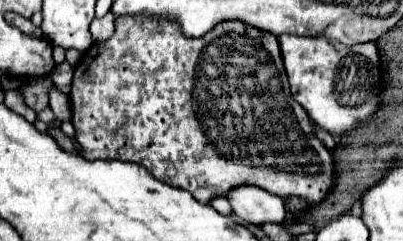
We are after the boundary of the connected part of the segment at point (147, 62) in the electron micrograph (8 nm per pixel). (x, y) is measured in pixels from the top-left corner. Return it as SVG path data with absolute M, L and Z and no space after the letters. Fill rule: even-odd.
M118 16L116 32L110 40L102 44L92 44L74 66L74 80L70 90L70 108L72 108L72 124L76 128L76 142L80 146L80 154L86 160L132 160L144 166L156 180L170 184L174 188L188 190L200 204L210 204L216 196L226 196L230 190L240 186L258 186L270 194L280 196L282 200L300 198L312 204L324 200L324 192L328 192L328 184L332 184L332 156L330 150L316 138L314 124L310 122L304 108L292 98L288 76L282 64L278 38L270 32L260 32L258 28L248 28L246 24L218 24L212 32L202 38L186 38L180 36L180 28L172 24L172 20L156 20L156 16Z

